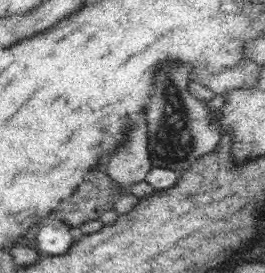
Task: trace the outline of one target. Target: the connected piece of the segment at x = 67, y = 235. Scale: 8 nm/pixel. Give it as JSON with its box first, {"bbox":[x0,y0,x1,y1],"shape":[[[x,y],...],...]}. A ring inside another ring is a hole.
{"bbox":[36,217,78,255],"shape":[[[49,217],[43,227],[39,227],[36,242],[42,255],[63,255],[71,249],[78,234],[65,220]]]}

